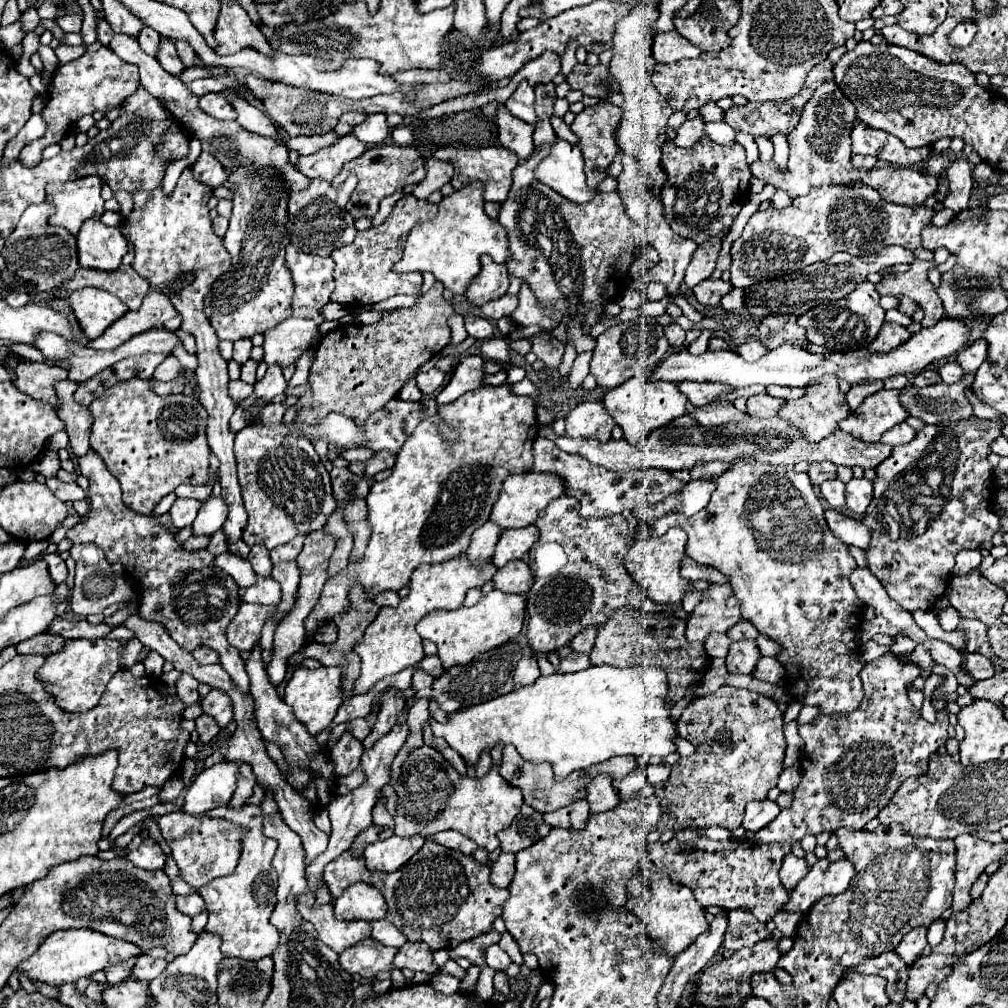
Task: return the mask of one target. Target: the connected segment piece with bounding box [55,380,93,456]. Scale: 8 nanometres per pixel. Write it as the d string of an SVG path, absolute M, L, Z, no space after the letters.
M71 380L55 382L55 394L59 398L55 412L65 422L65 432L69 434L69 446L71 446L73 454L85 456L89 450L89 434L91 434L93 416L91 416L89 408L81 406L73 400L77 386L79 384L71 382Z

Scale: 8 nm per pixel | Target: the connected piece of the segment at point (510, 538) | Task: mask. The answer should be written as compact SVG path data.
M525 526L525 528L517 528L517 530L503 530L499 542L497 542L497 550L493 554L493 564L497 568L505 566L511 560L523 558L529 548L537 542L539 538L539 530L537 526Z

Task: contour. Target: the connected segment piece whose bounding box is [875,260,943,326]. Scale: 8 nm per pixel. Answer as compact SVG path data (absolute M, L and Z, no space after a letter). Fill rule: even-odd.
M915 260L909 271L883 276L881 282L875 284L875 290L879 294L889 294L895 298L901 298L902 295L911 298L925 312L923 326L935 326L941 320L943 310L933 284L927 280L927 271L931 266L931 262Z

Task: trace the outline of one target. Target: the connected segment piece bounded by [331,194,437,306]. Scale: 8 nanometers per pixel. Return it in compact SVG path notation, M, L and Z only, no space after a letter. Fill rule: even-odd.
M407 194L403 196L393 212L387 216L387 220L381 226L369 228L365 232L359 232L353 240L353 244L335 250L331 254L331 258L335 260L335 270L333 270L333 278L335 278L335 290L331 294L331 298L341 298L337 300L339 304L347 306L347 304L377 304L389 296L397 296L397 294L413 294L417 296L421 292L421 284L423 284L423 276L421 274L397 274L393 270L393 266L401 260L403 254L403 244L409 236L409 232L425 222L431 220L437 214L437 206L429 204L427 200L417 200L415 196Z

